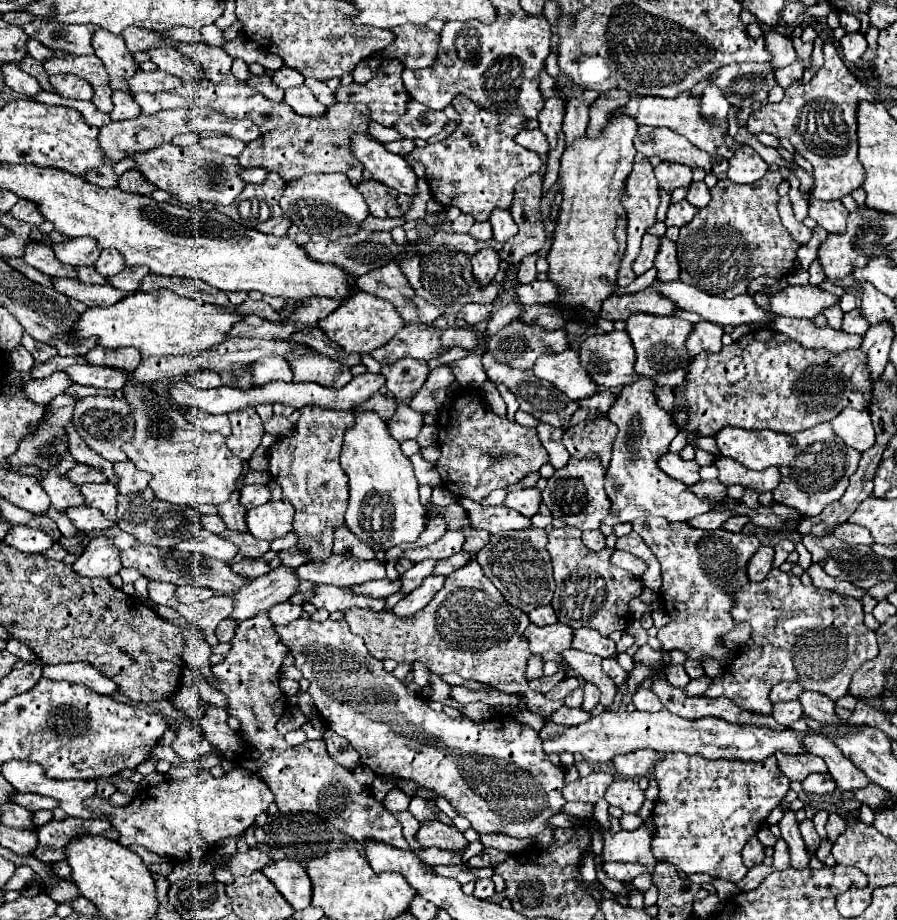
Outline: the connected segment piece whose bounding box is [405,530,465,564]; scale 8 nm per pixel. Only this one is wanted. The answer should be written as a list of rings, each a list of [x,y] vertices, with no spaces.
[[[447,530],[437,542],[423,546],[423,548],[415,548],[415,550],[405,550],[405,558],[415,562],[421,562],[425,558],[433,558],[433,560],[441,560],[441,558],[449,558],[457,552],[461,552],[461,546],[465,542],[463,532],[451,532]]]

